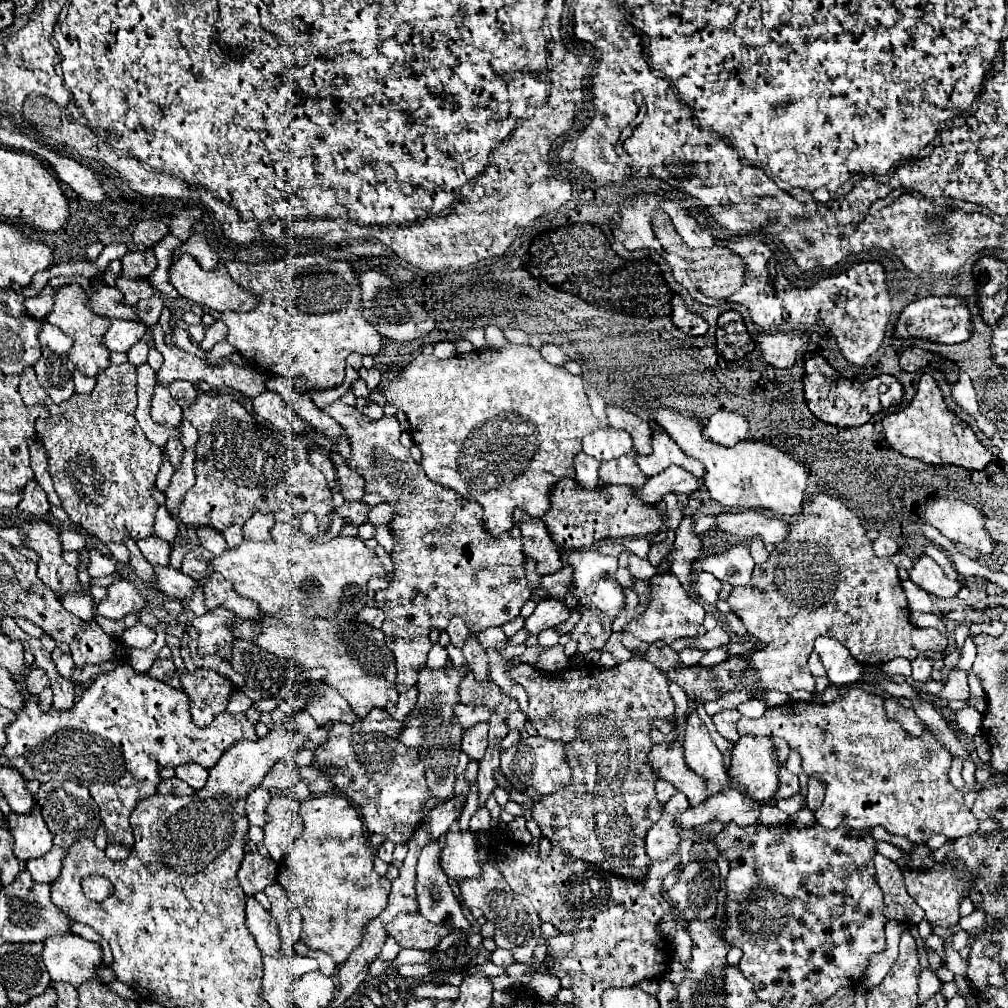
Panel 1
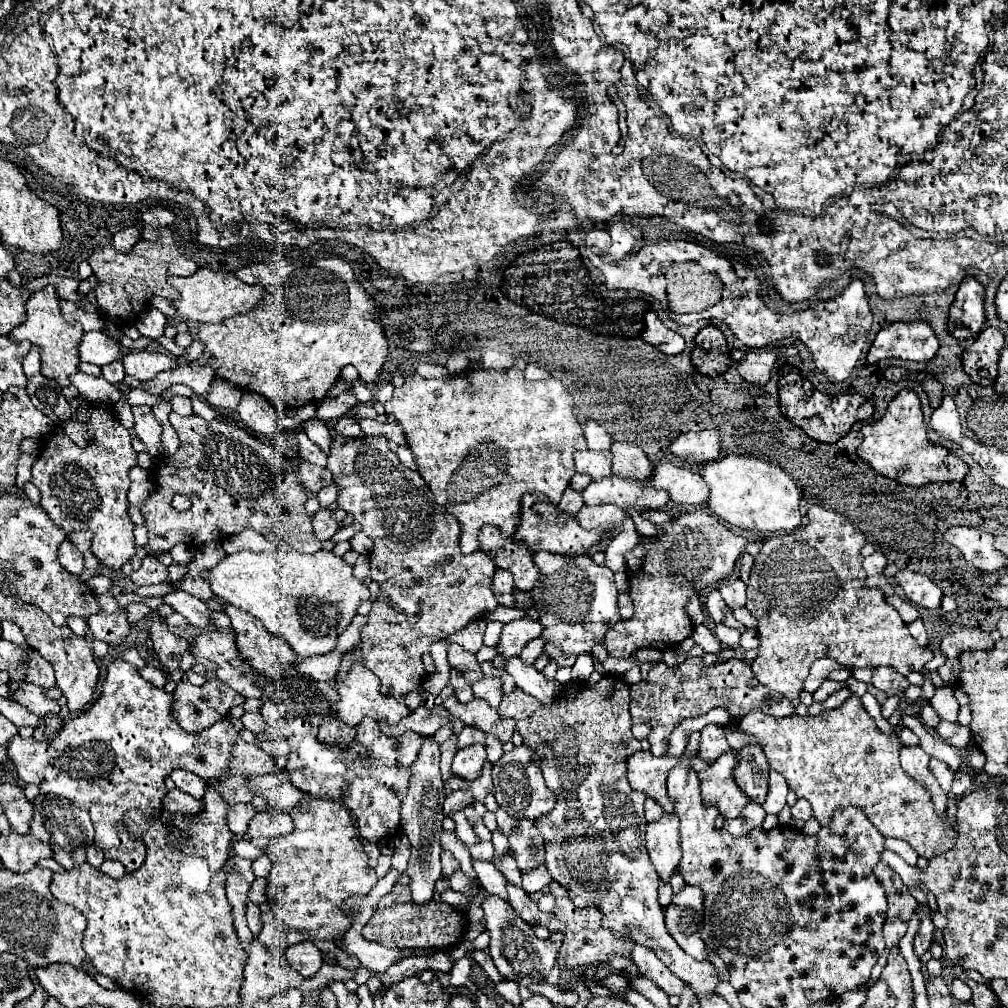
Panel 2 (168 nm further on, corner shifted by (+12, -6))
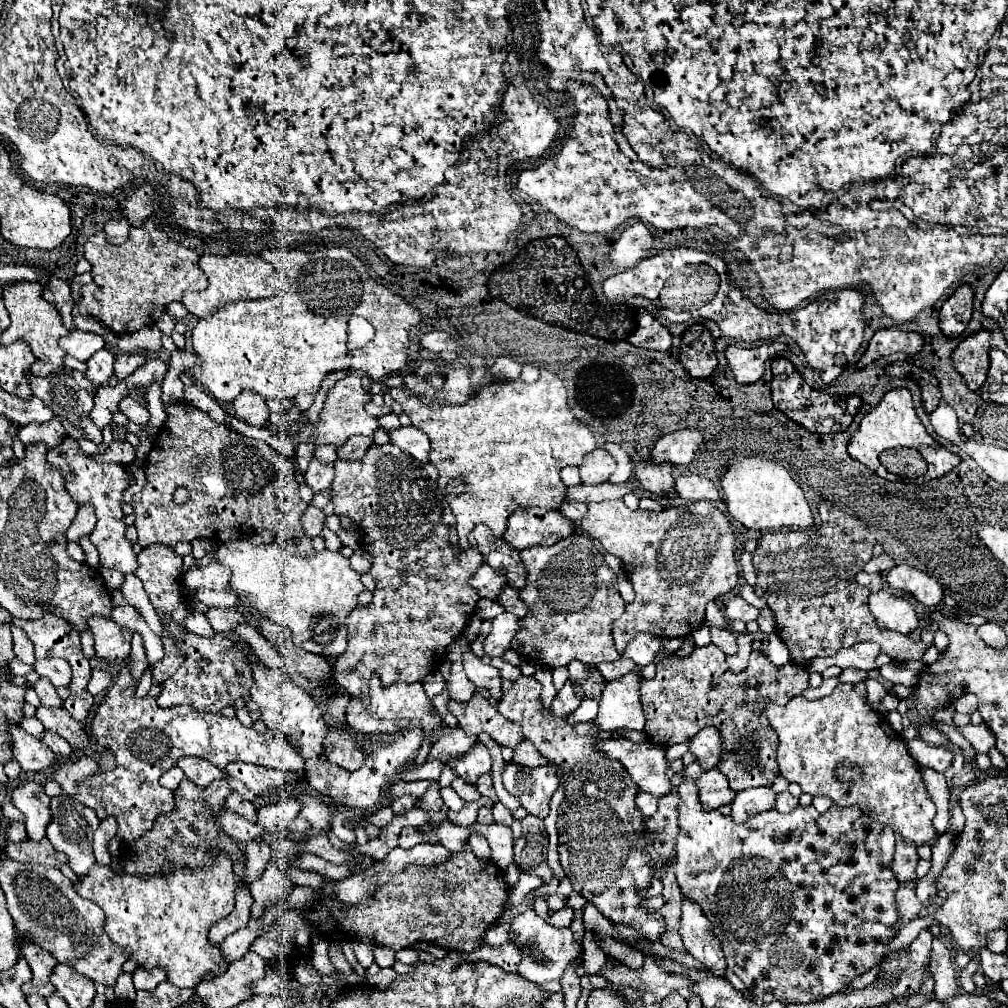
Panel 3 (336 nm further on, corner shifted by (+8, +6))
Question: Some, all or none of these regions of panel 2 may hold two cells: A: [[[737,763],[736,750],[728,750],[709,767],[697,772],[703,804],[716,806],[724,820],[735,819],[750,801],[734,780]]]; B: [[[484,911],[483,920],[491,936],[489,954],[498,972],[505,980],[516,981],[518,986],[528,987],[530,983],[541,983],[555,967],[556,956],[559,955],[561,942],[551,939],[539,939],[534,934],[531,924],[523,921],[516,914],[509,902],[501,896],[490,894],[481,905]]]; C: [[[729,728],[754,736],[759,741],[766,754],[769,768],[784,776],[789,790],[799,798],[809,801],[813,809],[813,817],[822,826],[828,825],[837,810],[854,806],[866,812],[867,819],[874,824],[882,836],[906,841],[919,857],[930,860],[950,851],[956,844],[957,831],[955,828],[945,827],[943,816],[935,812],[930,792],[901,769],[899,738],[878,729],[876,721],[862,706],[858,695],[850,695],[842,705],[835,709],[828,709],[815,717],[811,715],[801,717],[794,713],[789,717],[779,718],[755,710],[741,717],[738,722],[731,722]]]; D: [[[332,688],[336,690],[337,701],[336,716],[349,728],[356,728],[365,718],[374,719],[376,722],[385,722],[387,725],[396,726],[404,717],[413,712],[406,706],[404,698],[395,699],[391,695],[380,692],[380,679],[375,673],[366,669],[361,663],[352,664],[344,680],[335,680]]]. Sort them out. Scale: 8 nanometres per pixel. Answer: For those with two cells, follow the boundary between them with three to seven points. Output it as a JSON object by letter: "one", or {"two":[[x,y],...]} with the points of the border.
{"A":"one","B":"one","C":"one","D":"one"}

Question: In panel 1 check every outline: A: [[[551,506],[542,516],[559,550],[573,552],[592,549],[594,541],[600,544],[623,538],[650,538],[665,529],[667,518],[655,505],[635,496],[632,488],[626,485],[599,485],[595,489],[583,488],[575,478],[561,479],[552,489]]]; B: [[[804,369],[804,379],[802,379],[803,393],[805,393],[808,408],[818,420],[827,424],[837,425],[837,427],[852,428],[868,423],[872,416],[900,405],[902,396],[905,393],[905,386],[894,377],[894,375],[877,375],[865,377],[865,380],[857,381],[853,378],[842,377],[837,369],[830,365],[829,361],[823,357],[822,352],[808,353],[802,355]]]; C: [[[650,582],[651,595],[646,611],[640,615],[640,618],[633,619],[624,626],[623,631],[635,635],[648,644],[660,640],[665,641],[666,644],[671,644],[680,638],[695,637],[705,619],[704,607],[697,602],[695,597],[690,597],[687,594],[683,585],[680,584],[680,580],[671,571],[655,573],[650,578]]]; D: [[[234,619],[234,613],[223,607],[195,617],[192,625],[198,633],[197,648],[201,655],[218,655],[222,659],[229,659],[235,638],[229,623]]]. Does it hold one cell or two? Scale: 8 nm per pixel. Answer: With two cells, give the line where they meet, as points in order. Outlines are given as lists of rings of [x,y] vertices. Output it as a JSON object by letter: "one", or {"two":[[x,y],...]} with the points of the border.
{"A":"one","B":"one","C":"one","D":"one"}

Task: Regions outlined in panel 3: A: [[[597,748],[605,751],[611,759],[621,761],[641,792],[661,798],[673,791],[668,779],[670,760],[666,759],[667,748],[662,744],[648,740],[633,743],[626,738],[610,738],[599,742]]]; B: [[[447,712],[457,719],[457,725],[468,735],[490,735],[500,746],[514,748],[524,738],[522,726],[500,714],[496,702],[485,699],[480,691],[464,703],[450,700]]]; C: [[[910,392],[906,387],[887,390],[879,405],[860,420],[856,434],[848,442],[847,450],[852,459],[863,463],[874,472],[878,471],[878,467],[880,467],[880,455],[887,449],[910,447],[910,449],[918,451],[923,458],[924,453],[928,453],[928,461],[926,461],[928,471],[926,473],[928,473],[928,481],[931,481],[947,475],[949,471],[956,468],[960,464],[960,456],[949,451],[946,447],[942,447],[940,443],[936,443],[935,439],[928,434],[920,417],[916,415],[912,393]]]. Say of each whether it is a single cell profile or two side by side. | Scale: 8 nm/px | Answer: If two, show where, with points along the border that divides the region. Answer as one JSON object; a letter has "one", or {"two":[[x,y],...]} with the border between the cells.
{"A":"one","B":"one","C":"one"}

